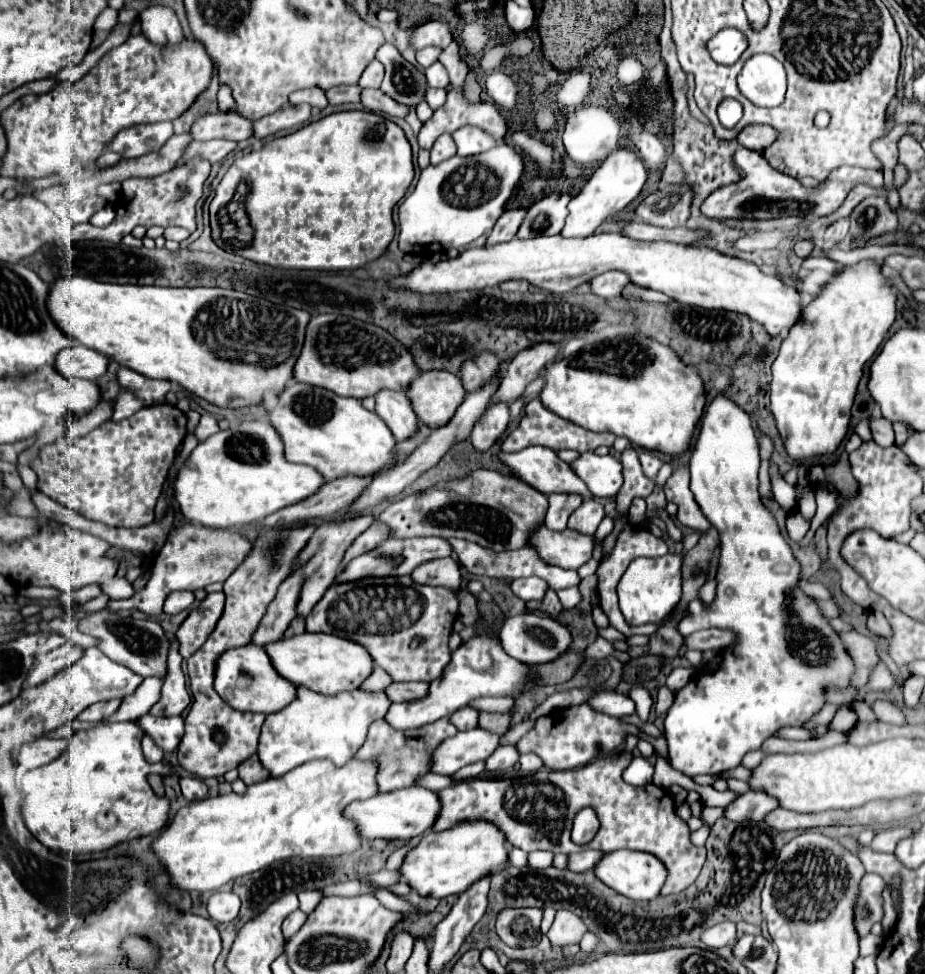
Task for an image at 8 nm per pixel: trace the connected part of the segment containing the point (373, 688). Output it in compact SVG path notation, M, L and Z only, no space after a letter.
M374 668L372 676L368 676L368 678L362 682L360 690L364 690L364 692L380 692L380 690L384 690L390 682L392 682L392 678L390 678L388 672L384 672L382 668Z

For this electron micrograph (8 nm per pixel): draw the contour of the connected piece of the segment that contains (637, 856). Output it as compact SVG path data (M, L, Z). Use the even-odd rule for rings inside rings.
M616 850L610 854L604 854L602 860L594 866L594 874L612 890L618 894L630 898L630 900L652 900L658 896L664 880L666 880L666 868L658 858L654 858L648 852L638 850Z

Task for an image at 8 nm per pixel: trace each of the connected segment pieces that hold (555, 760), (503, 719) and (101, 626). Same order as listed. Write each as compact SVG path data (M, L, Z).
M578 704L564 708L560 712L540 716L534 728L526 736L522 736L522 740L516 746L520 754L536 754L542 760L542 764L550 770L572 770L592 762L602 754L616 752L620 744L624 744L628 734L638 736L640 732L636 726L628 726L622 724L618 718L600 714L592 710L588 704Z
M512 708L512 710L508 710L508 712L504 712L504 714L480 712L478 726L480 726L480 728L486 728L488 732L498 732L498 734L504 734L504 732L508 732L508 728L510 728L512 716L514 716L514 708Z
M104 608L104 610L92 612L88 618L80 620L78 622L78 630L98 638L100 640L98 648L108 658L112 658L118 664L124 664L132 672L140 674L142 678L148 678L148 676L166 678L166 672L168 672L166 658L168 658L170 642L168 642L166 634L164 634L162 626L154 624L154 620L134 620L132 618L132 622L122 622L122 618L116 612Z

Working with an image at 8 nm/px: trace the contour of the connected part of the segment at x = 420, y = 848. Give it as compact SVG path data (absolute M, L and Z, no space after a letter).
M486 820L462 822L444 832L428 832L424 840L408 850L402 866L398 868L400 878L420 896L446 898L450 894L464 892L470 884L486 874L496 874L508 862L508 844L504 834Z

